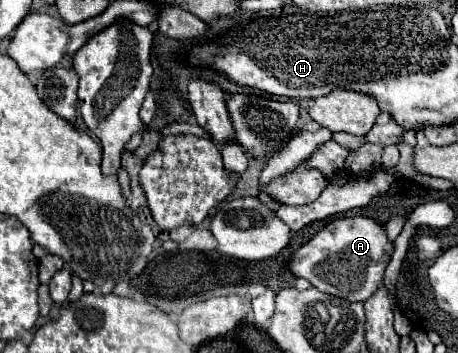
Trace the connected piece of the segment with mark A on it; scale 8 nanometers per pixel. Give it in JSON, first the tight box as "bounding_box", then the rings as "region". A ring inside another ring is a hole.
{"bounding_box":[289,217,393,303],"region":[[[341,217],[341,219],[333,219],[329,225],[325,225],[311,241],[307,241],[301,249],[297,249],[291,259],[289,259],[289,271],[295,277],[307,279],[315,289],[347,299],[351,303],[357,301],[367,301],[381,285],[383,281],[383,273],[385,267],[391,261],[391,253],[393,253],[393,243],[387,239],[387,233],[381,225],[377,225],[373,219],[369,217]]]}

